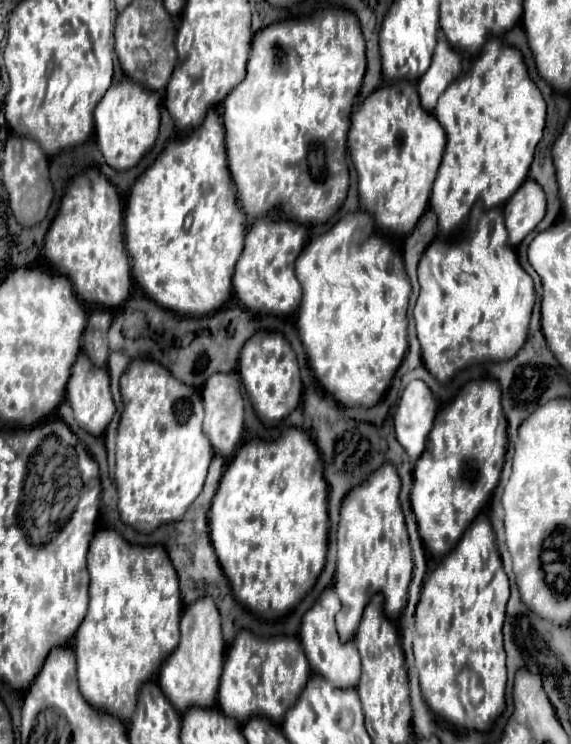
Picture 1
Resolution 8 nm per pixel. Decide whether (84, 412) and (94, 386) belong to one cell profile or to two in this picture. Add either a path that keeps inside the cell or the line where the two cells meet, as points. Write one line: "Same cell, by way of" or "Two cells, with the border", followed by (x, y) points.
Same cell, by way of (94, 401)

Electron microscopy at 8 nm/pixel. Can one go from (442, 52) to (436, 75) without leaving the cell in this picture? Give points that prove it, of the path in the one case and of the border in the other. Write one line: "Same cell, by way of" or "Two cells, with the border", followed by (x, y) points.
Same cell, by way of (439, 64)

